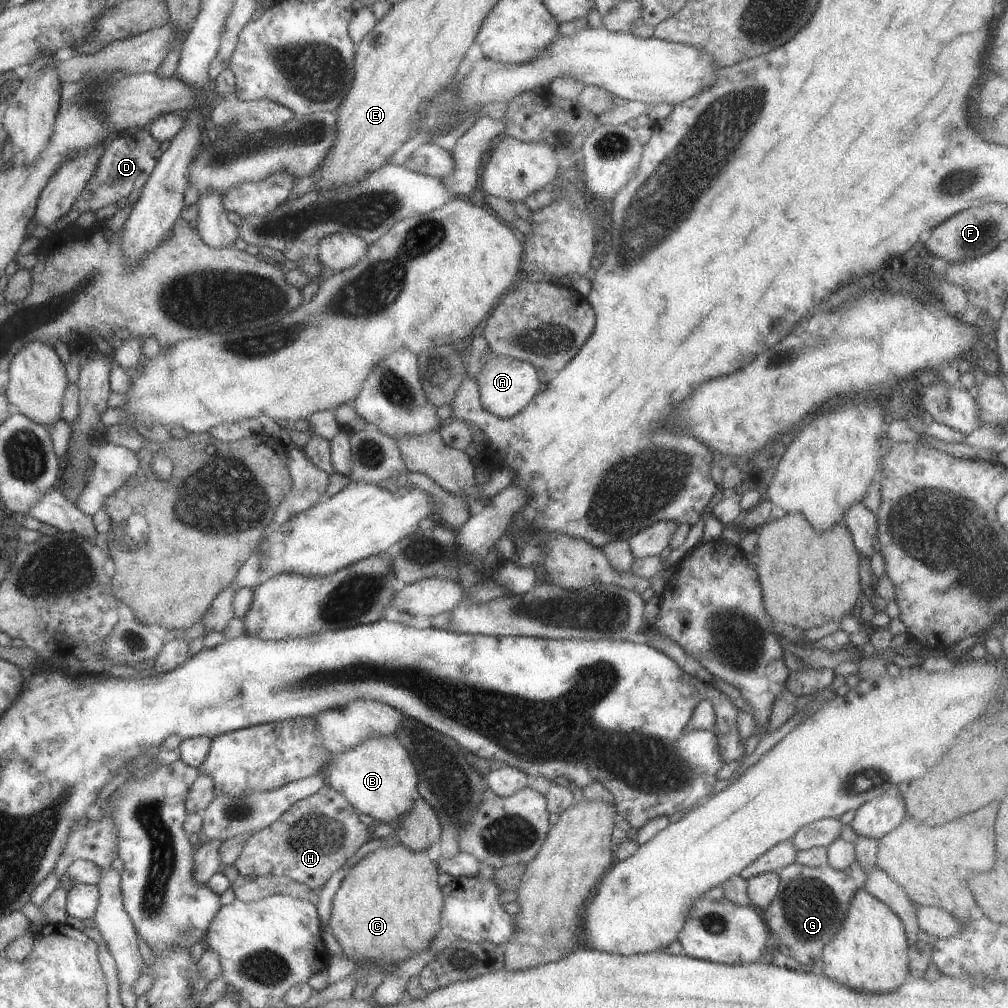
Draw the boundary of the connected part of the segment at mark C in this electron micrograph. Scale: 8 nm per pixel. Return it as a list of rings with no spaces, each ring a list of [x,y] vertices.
[[[397,841],[397,844],[391,844],[391,846],[379,846],[375,850],[371,850],[368,854],[365,854],[358,862],[355,862],[349,866],[349,870],[345,872],[339,888],[335,890],[330,900],[329,906],[329,918],[327,918],[327,927],[330,929],[333,938],[339,946],[336,955],[341,958],[347,958],[351,960],[355,966],[353,966],[353,972],[348,976],[352,976],[355,980],[370,976],[374,972],[377,972],[383,978],[387,976],[387,967],[395,968],[399,962],[411,958],[415,952],[423,952],[427,950],[427,946],[431,944],[433,936],[437,936],[437,930],[439,930],[439,913],[441,912],[442,894],[441,894],[441,874],[437,872],[435,868],[436,861],[431,860],[427,855],[427,850],[421,850],[421,852],[413,852],[409,848],[405,848],[403,844]]]

